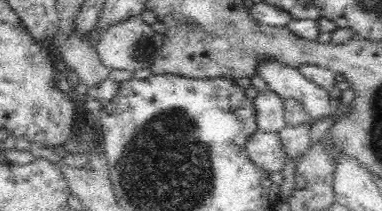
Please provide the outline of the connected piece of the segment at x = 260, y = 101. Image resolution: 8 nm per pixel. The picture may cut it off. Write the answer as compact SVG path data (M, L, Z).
M266 90L252 100L256 109L256 130L262 132L278 132L285 127L284 105L280 96Z

